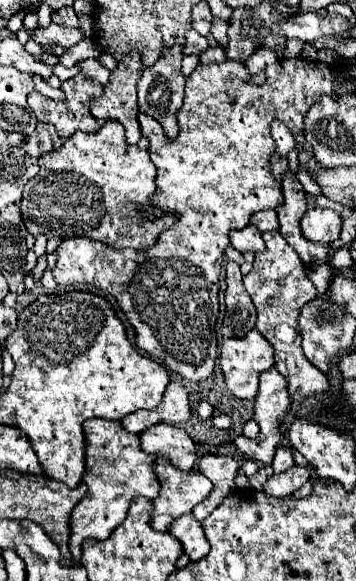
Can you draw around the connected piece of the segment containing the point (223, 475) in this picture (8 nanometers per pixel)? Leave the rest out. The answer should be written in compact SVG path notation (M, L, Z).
M203 455L197 463L199 471L213 483L213 491L205 501L201 501L193 509L193 517L197 521L203 521L223 499L227 493L235 487L235 475L237 475L237 459L235 457L223 457L223 455Z

